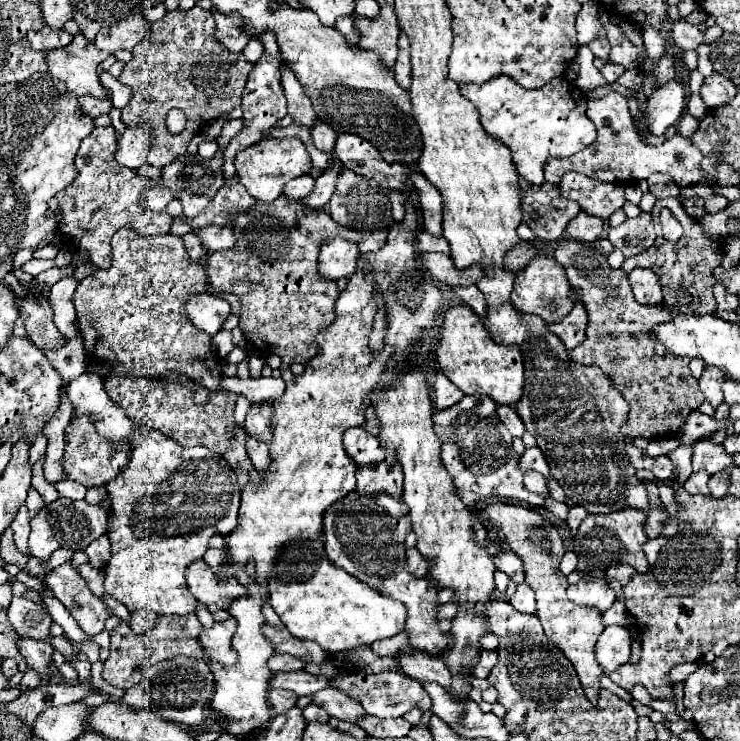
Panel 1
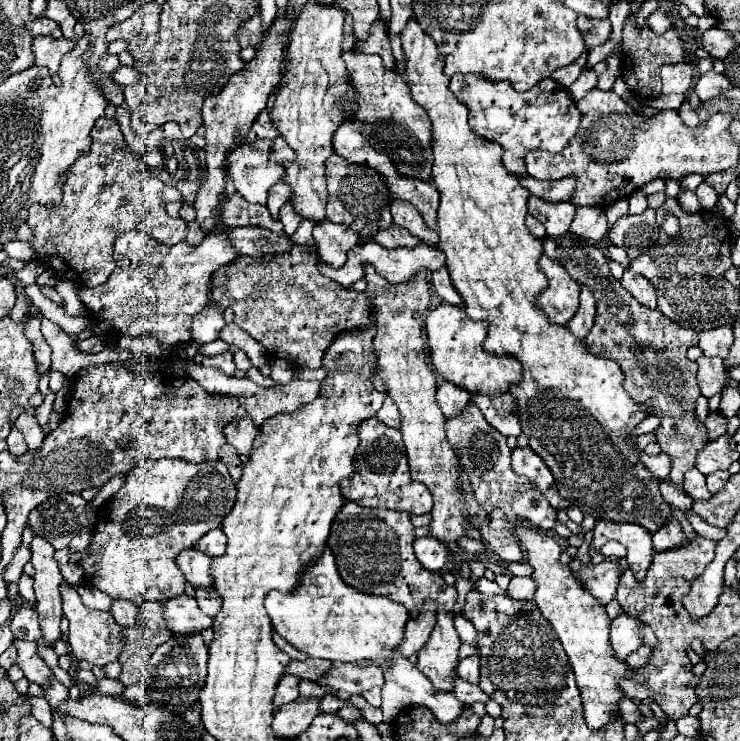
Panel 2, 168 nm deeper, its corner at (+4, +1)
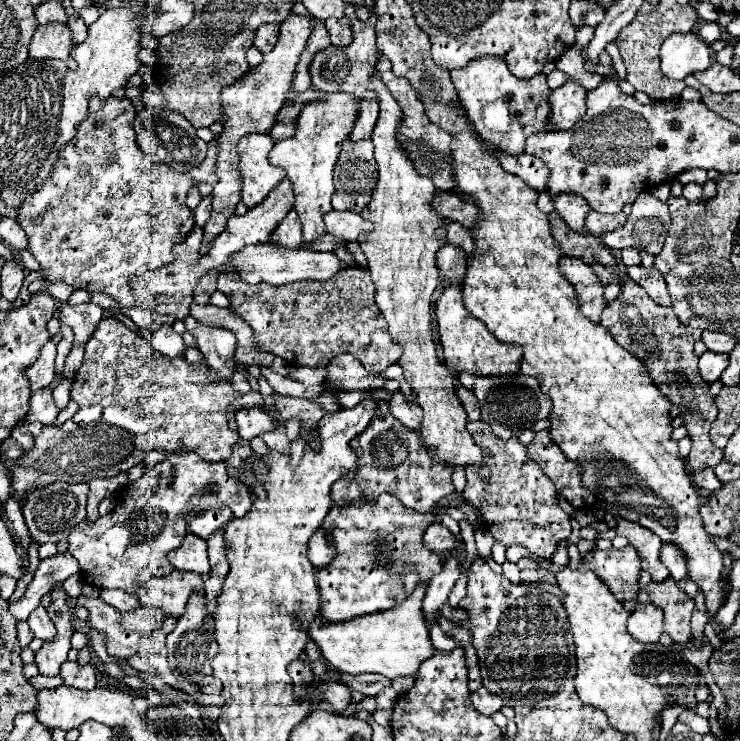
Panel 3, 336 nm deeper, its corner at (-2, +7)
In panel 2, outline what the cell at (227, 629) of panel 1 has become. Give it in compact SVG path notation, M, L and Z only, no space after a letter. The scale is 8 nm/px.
M179 594L169 600L163 600L161 606L163 606L163 618L173 634L201 632L209 628L213 622L207 614L199 610L197 600L187 594Z

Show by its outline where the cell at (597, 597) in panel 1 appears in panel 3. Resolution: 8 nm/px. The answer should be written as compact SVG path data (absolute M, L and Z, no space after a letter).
M627 546L623 550L591 550L585 560L583 568L595 572L611 590L611 594L617 600L633 600L637 598L639 586L639 556L633 546Z

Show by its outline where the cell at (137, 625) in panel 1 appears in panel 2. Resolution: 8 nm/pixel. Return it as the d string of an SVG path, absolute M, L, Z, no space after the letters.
M113 600L111 604L111 616L119 626L133 626L137 622L139 608L129 600Z

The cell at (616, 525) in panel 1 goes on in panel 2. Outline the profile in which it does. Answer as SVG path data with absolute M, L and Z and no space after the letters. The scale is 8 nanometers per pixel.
M599 520L595 526L593 546L603 546L607 540L617 540L627 548L629 568L633 570L635 578L641 582L653 560L651 534L639 524L615 524Z

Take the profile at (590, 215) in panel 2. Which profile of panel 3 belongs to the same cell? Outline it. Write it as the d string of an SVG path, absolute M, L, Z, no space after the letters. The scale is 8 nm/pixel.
M589 210L585 218L585 232L593 236L603 236L605 232L613 232L625 224L625 214L599 214L595 210Z

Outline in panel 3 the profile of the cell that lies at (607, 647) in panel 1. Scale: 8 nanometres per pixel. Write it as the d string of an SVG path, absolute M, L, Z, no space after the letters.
M637 602L627 620L627 632L645 644L655 644L663 634L663 612L649 602Z

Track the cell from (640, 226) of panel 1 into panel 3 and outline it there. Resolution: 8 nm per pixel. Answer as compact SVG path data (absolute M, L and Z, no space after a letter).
M651 192L639 194L631 214L623 228L603 234L603 242L609 248L637 248L649 254L657 254L669 232L669 210L667 204L657 200Z

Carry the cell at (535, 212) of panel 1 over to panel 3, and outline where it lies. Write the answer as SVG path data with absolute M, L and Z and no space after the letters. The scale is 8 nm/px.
M557 194L553 196L553 204L555 212L559 212L559 216L567 222L573 232L583 230L583 220L589 212L589 204L579 194Z

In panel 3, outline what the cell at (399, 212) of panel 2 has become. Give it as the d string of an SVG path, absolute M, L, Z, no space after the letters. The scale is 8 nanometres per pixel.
M459 222L441 224L441 226L435 230L435 236L437 236L437 238L443 238L445 244L461 246L467 254L473 252L473 238L471 238L471 232L469 232L465 226L461 226Z

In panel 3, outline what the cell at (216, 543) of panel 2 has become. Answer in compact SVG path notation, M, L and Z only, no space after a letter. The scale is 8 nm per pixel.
M213 508L213 510L207 510L205 514L195 516L195 520L187 526L187 532L195 534L203 540L209 540L209 536L213 532L217 532L223 524L227 524L231 520L233 520L233 514L229 508Z

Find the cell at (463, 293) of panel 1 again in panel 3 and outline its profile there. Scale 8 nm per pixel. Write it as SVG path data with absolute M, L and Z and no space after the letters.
M445 244L437 252L437 268L439 268L441 276L455 284L463 282L463 272L467 268L465 260L467 260L467 254L463 252L463 248L453 246L453 244Z

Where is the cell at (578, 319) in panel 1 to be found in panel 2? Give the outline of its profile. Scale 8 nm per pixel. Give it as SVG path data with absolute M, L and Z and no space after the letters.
M583 286L581 288L581 306L577 310L577 314L573 316L573 320L567 324L569 330L575 334L575 336L587 336L593 322L595 322L595 312L597 312L597 304L595 304L595 298L593 298L593 292Z

